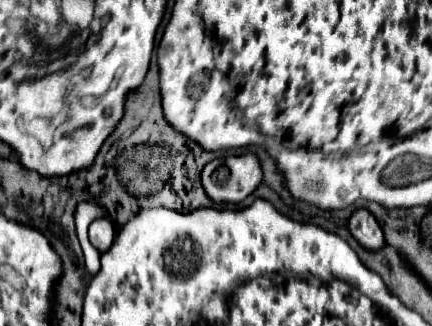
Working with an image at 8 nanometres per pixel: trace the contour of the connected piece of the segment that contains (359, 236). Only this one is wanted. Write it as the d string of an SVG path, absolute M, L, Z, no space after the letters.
M357 210L351 218L349 218L349 230L353 234L353 238L365 248L365 250L381 250L385 246L385 236L381 226L377 224L375 216L367 210Z

